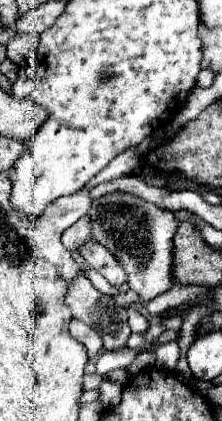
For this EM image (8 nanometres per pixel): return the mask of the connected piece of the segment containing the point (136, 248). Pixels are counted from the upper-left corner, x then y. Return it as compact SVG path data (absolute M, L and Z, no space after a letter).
M113 192L113 194L105 194L105 196L93 200L89 218L91 218L91 226L93 226L91 236L99 244L105 244L109 248L109 252L113 252L115 258L121 262L123 270L129 276L129 286L131 286L131 290L135 290L139 294L141 304L151 302L157 294L163 294L177 284L177 280L173 276L173 236L179 228L179 220L175 218L173 210L159 208L157 204L151 204L143 198L131 196L127 192Z

